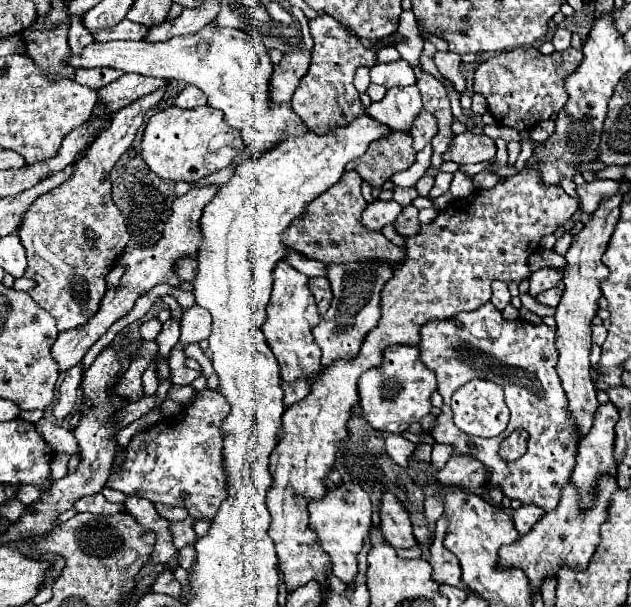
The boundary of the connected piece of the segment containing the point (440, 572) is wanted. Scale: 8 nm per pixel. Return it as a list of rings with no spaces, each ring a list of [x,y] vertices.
[[[443,515],[436,523],[435,540],[431,544],[431,558],[429,558],[429,564],[433,566],[435,582],[467,590],[467,586],[461,580],[459,560],[455,560],[455,556],[451,556],[451,552],[447,552],[447,548],[443,546],[446,531],[447,519]]]

